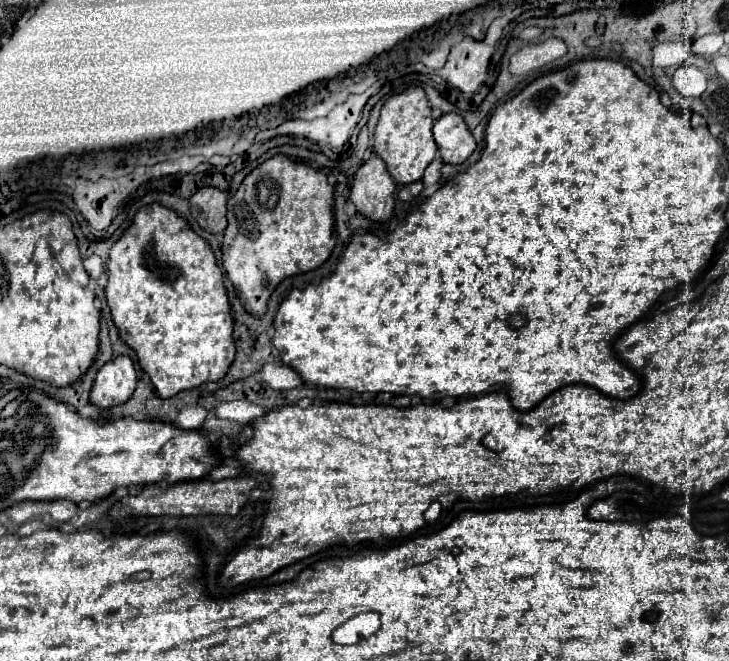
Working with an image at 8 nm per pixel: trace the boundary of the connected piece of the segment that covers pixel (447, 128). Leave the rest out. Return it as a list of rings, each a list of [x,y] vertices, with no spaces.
[[[446,113],[434,123],[434,141],[444,163],[464,163],[476,149],[476,141],[458,113]]]

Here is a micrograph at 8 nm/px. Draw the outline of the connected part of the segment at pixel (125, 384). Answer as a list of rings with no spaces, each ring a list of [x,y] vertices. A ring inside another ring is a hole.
[[[120,355],[98,369],[90,391],[90,403],[94,403],[100,409],[108,409],[128,401],[134,389],[136,389],[134,363],[130,357]]]

